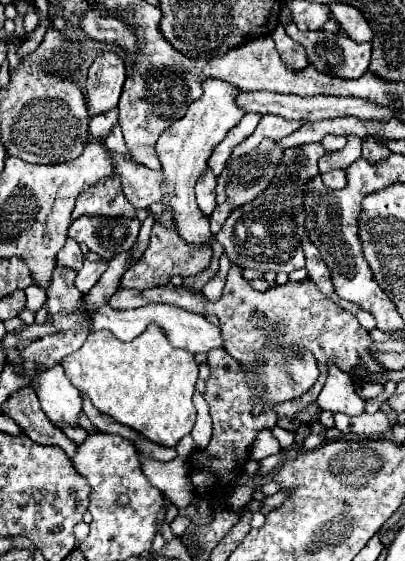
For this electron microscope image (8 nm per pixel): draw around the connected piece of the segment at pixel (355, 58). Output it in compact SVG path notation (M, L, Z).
M286 23L286 33L298 41L306 49L308 61L326 75L338 79L360 79L368 71L370 63L370 43L356 43L344 33L328 33L328 31L300 31L294 23Z

